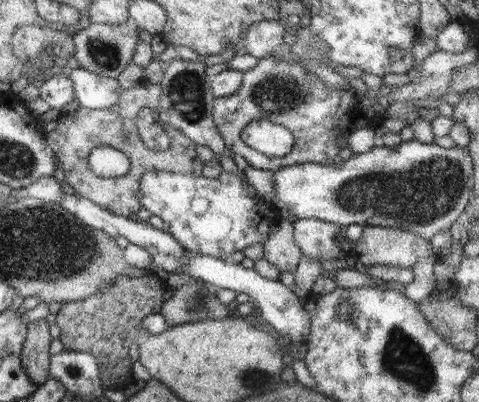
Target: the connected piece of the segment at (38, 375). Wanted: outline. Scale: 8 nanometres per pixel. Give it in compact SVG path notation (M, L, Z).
M45 319L26 320L26 339L22 348L22 369L36 385L42 386L49 378L50 324Z

